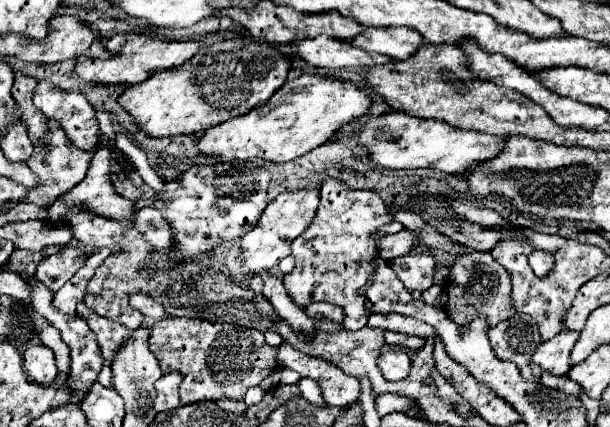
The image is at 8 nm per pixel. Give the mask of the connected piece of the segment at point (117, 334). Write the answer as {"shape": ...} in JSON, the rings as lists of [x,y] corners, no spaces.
{"shape":[[[85,303],[77,305],[77,313],[81,313],[85,317],[85,321],[89,323],[89,327],[93,329],[93,333],[97,335],[97,343],[101,347],[101,355],[107,363],[113,361],[115,353],[119,351],[121,343],[131,335],[131,331],[127,327],[123,327],[121,323],[109,321],[101,315],[97,315],[95,311],[91,311]]]}

